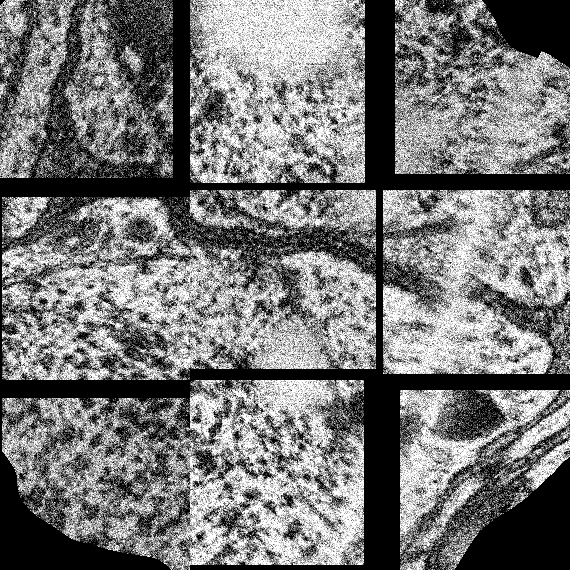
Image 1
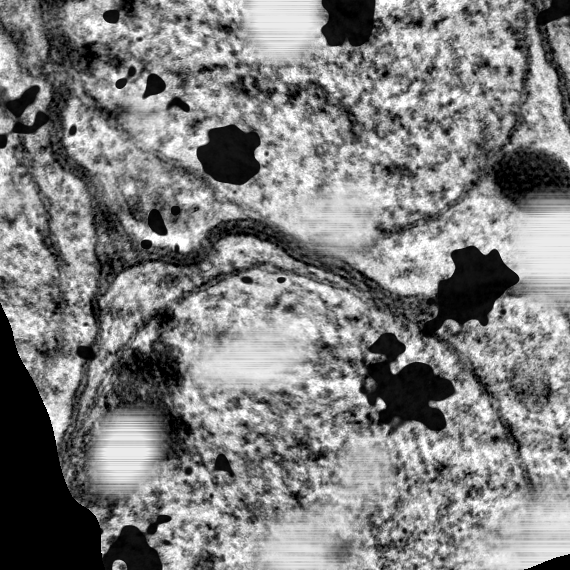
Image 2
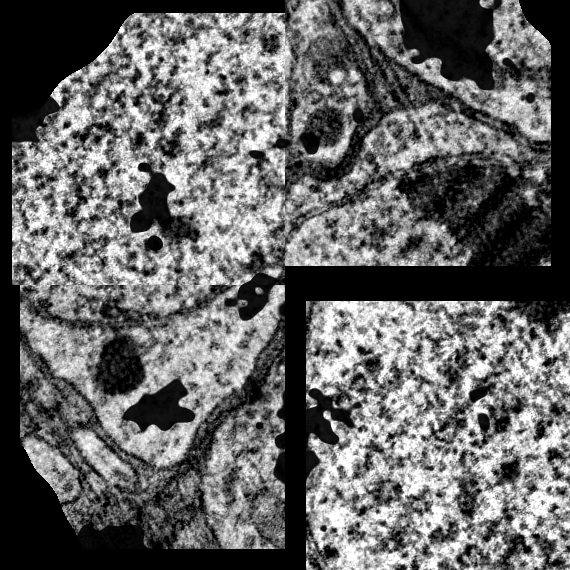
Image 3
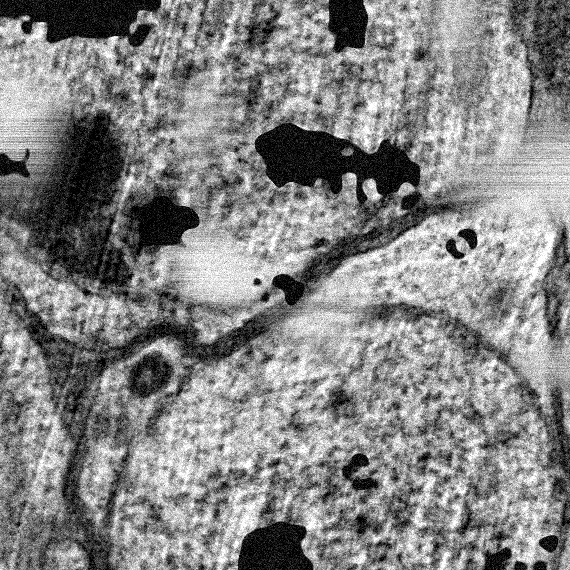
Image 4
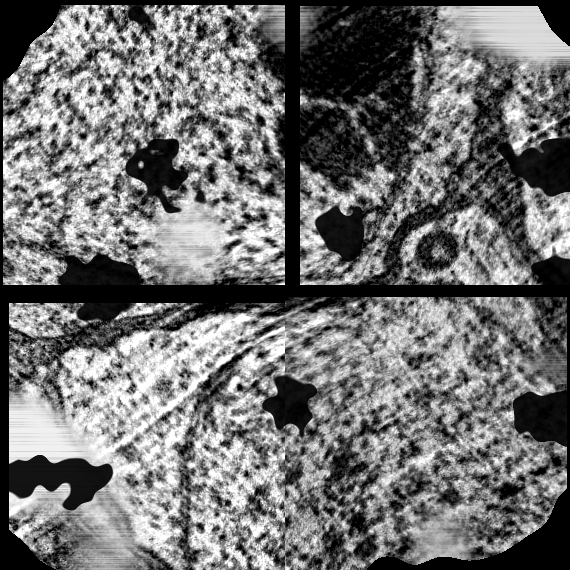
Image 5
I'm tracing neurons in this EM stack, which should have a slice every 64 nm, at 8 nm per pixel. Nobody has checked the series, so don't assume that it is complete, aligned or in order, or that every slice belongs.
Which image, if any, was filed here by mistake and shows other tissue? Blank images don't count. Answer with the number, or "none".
none

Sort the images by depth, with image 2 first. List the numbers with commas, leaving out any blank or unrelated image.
2, 1, 3, 4, 5

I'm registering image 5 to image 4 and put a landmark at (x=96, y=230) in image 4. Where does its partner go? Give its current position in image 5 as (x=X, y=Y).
(x=364, y=111)

